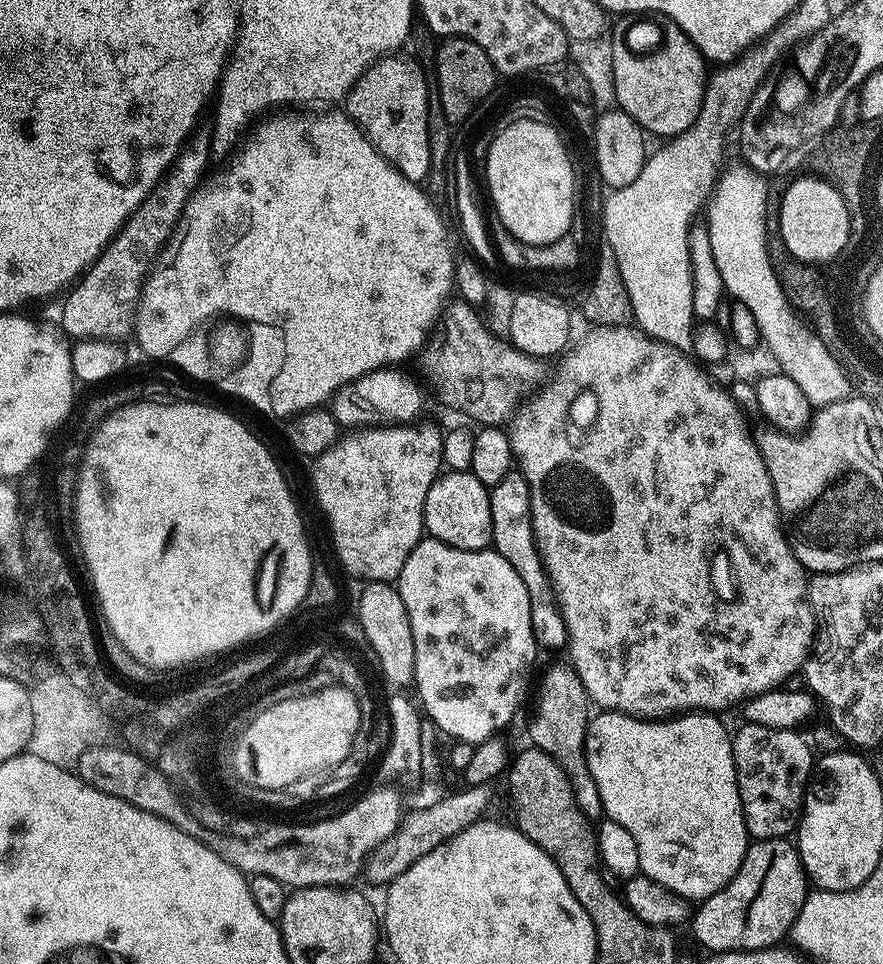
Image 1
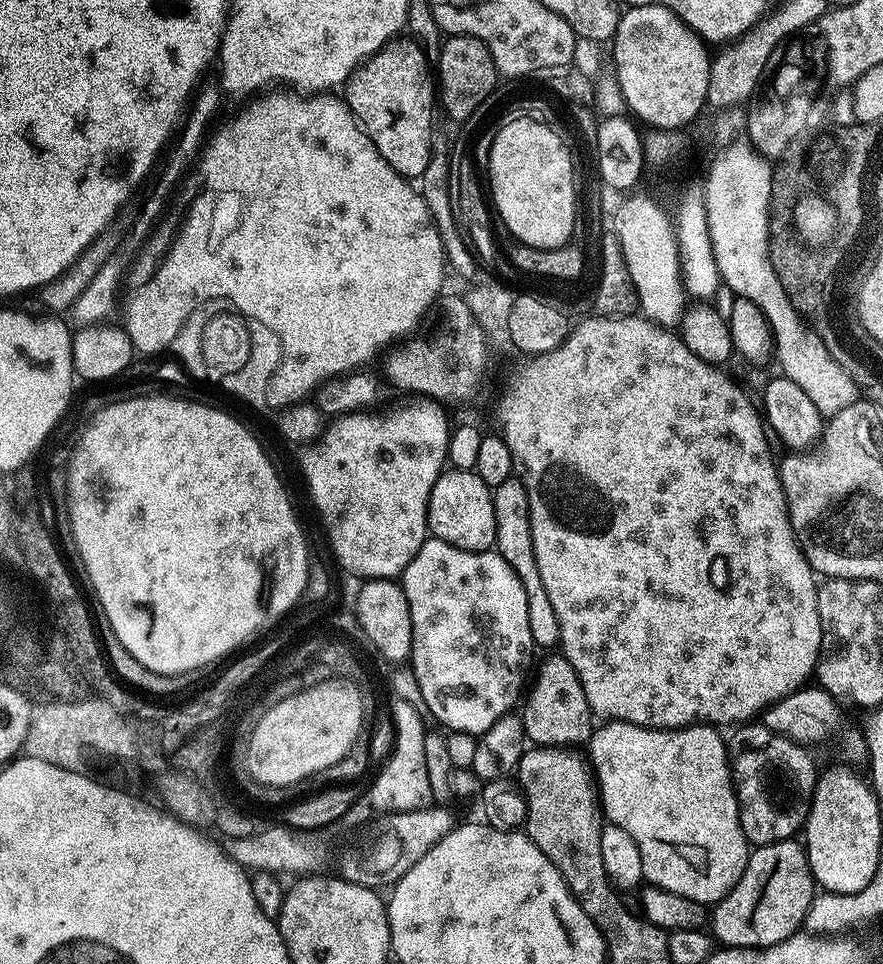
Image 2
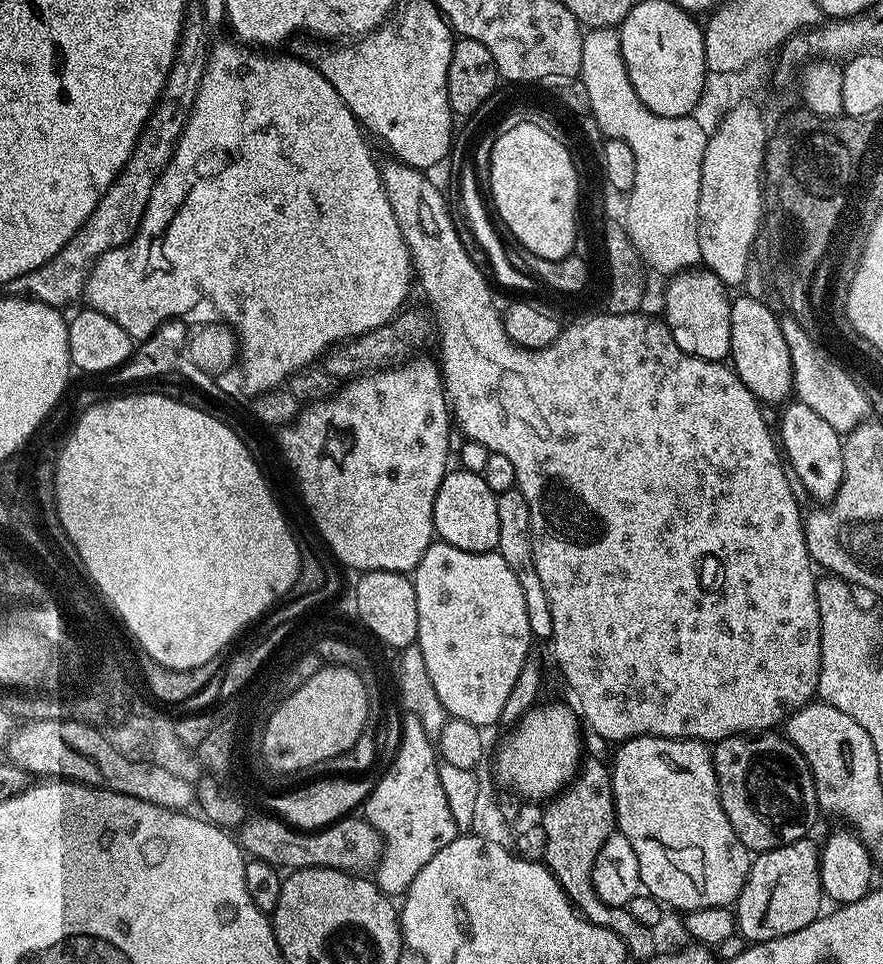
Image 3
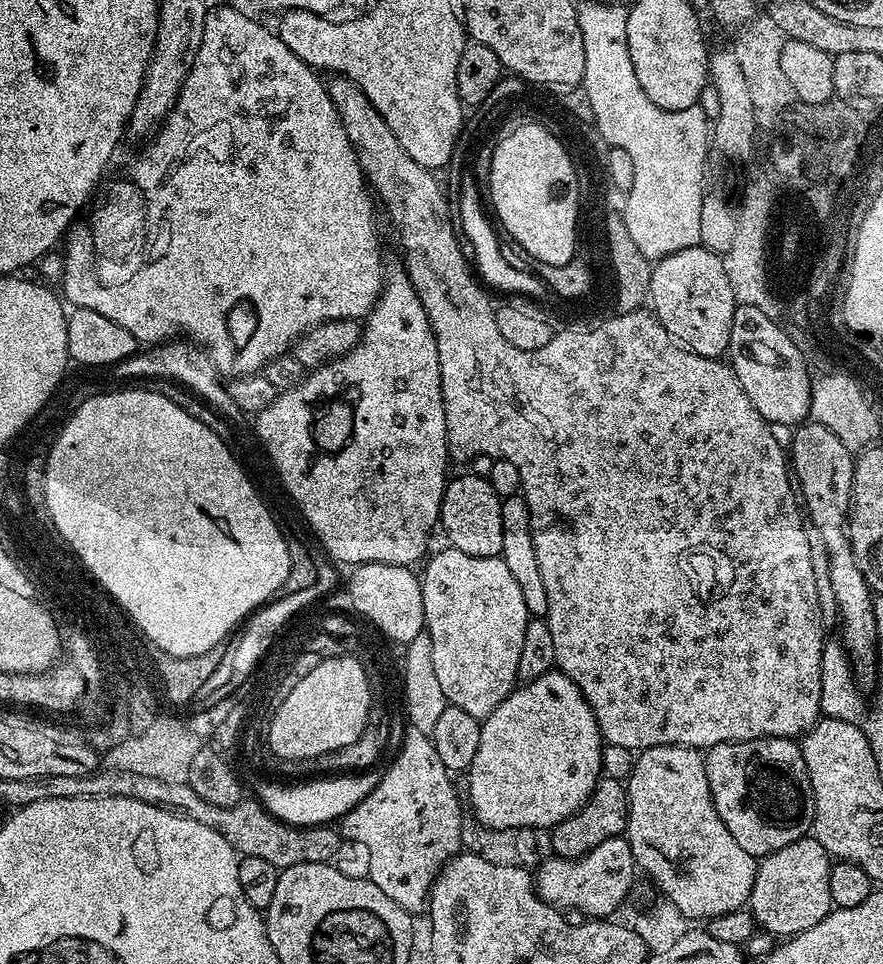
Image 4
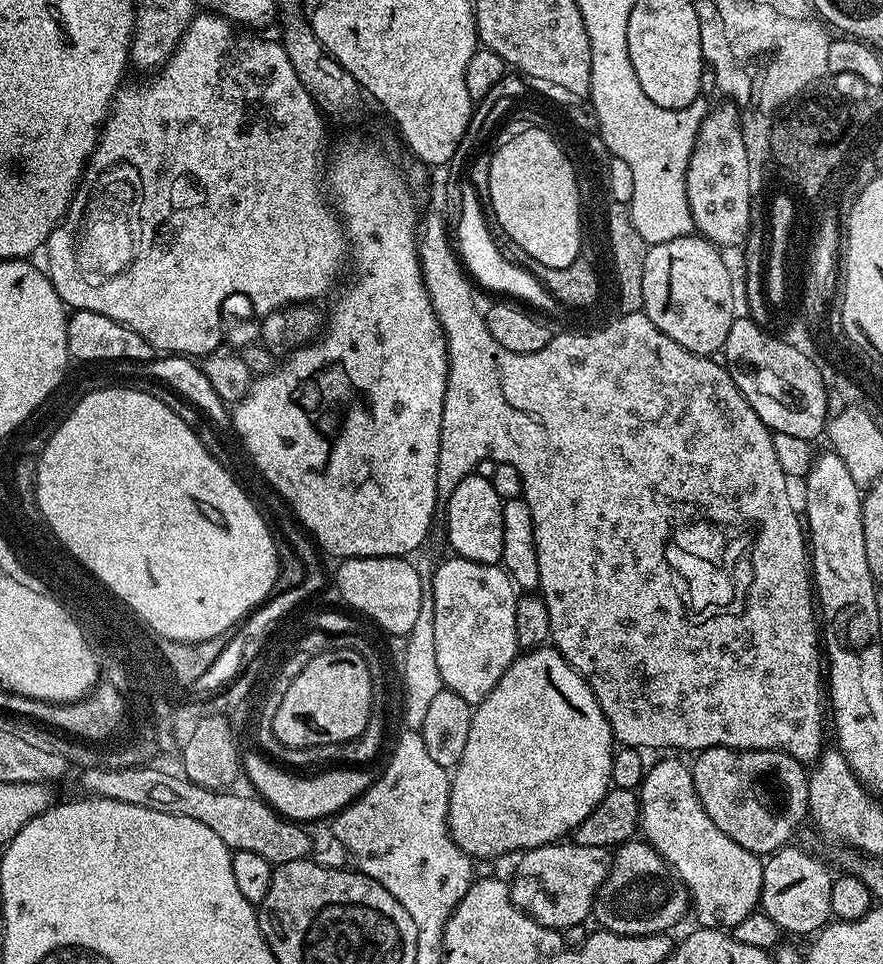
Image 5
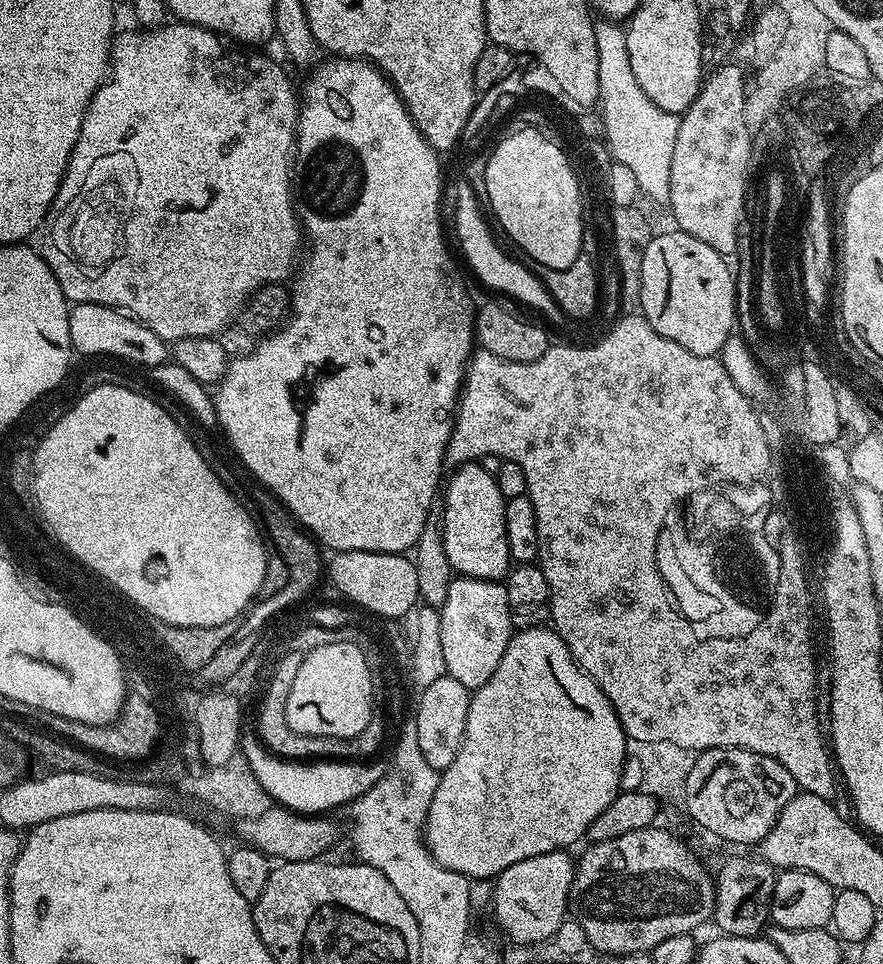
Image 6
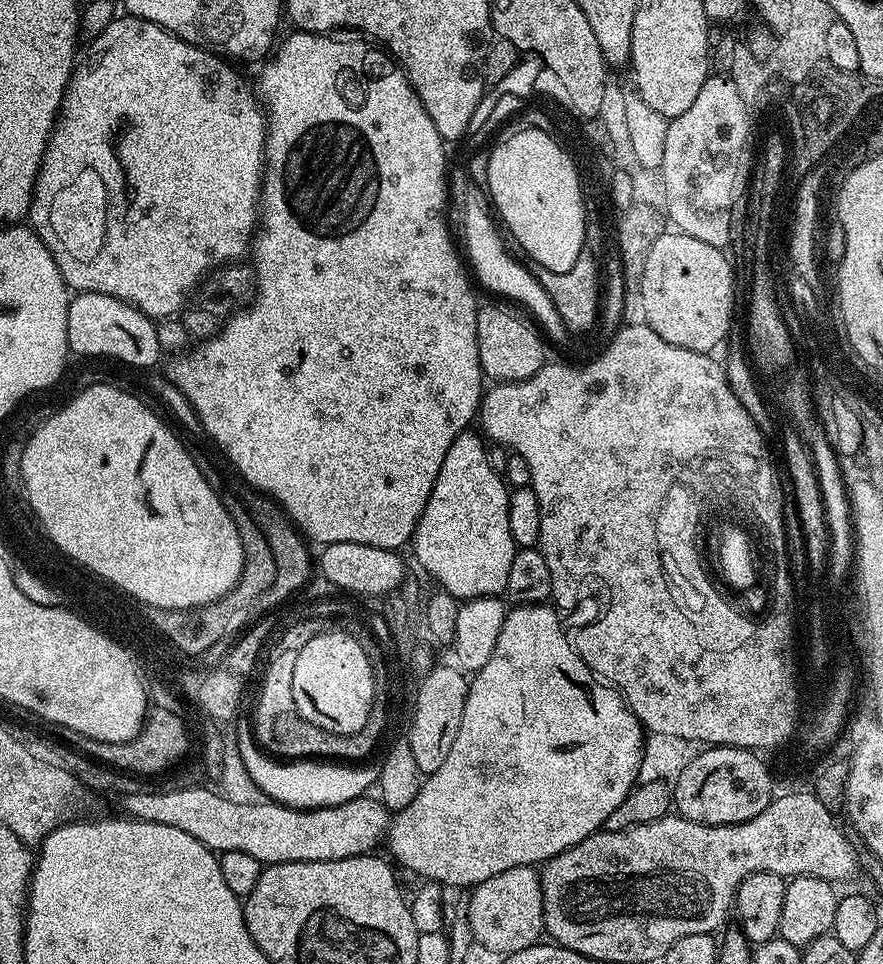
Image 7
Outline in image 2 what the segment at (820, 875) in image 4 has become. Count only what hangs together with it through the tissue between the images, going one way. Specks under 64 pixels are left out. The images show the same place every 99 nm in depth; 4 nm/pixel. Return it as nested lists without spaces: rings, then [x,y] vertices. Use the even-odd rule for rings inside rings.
[[[793,838],[790,840],[779,840],[773,844],[761,844],[753,847],[748,854],[748,865],[746,870],[742,874],[742,878],[738,878],[738,882],[730,889],[722,899],[720,903],[715,905],[710,912],[710,932],[717,941],[725,948],[769,948],[774,946],[778,942],[782,942],[786,938],[797,935],[804,928],[804,919],[806,914],[810,910],[812,905],[813,896],[817,895],[818,885],[815,880],[812,879],[812,871],[808,865],[808,854],[804,851],[804,845],[799,839]]]

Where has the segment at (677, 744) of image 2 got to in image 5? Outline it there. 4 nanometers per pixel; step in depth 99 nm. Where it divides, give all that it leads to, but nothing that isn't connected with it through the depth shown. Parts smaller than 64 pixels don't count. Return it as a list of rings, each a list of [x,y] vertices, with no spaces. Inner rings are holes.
[[[660,760],[649,767],[639,786],[640,827],[643,839],[652,845],[653,850],[663,858],[664,863],[672,869],[677,880],[688,890],[690,908],[696,911],[696,924],[702,928],[734,929],[751,912],[757,911],[762,894],[762,874],[764,860],[759,855],[734,842],[734,838],[726,838],[714,822],[710,822],[710,814],[702,810],[702,802],[698,802],[698,794],[694,790],[692,769],[680,760]]]

